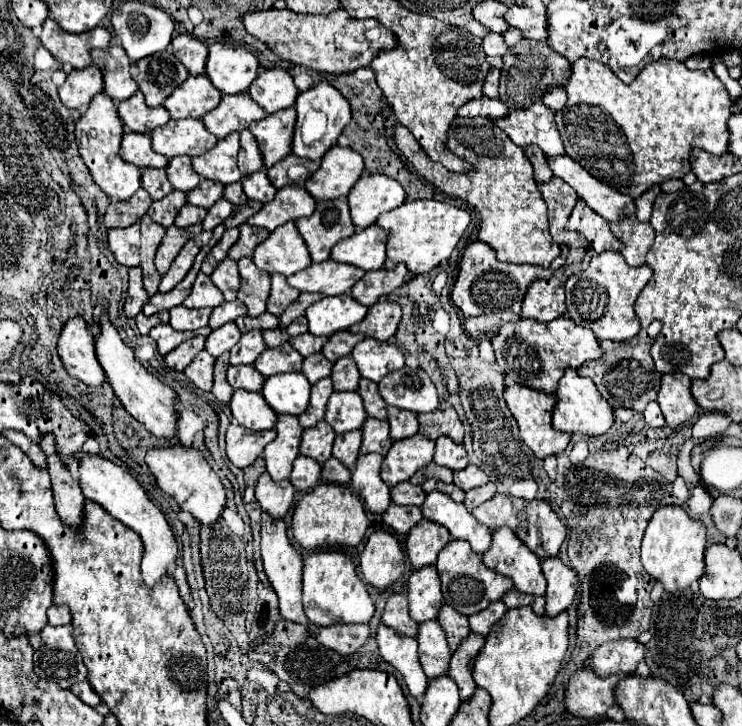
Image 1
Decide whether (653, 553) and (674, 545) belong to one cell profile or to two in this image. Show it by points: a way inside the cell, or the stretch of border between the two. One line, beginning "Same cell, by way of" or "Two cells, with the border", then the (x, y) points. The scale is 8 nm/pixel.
Same cell, by way of (667, 556)

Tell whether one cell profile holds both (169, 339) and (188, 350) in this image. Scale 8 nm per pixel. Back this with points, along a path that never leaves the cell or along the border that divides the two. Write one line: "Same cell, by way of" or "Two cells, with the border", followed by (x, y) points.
Two cells, with the border (162, 358), (167, 353), (173, 351), (173, 349), (176, 349), (183, 341), (193, 339), (193, 337), (198, 337), (199, 335), (206, 338)

